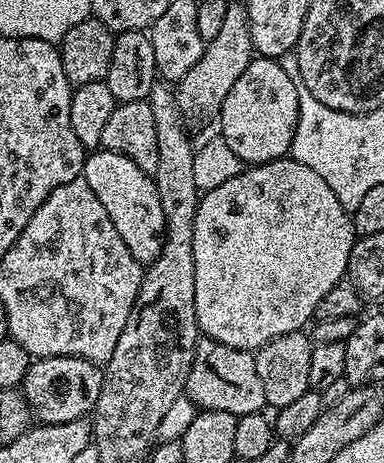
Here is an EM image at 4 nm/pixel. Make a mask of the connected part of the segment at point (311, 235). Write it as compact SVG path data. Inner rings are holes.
M290 158L272 160L269 164L244 167L237 178L229 178L229 182L221 182L213 190L202 193L199 197L197 214L193 222L193 278L195 279L195 317L199 323L200 333L208 340L216 340L225 346L258 350L267 345L273 338L281 338L281 334L289 334L306 329L318 313L321 298L333 290L333 286L344 283L349 266L349 254L353 250L357 233L353 216L348 209L341 206L337 194L329 190L328 184L309 166L301 166Z

